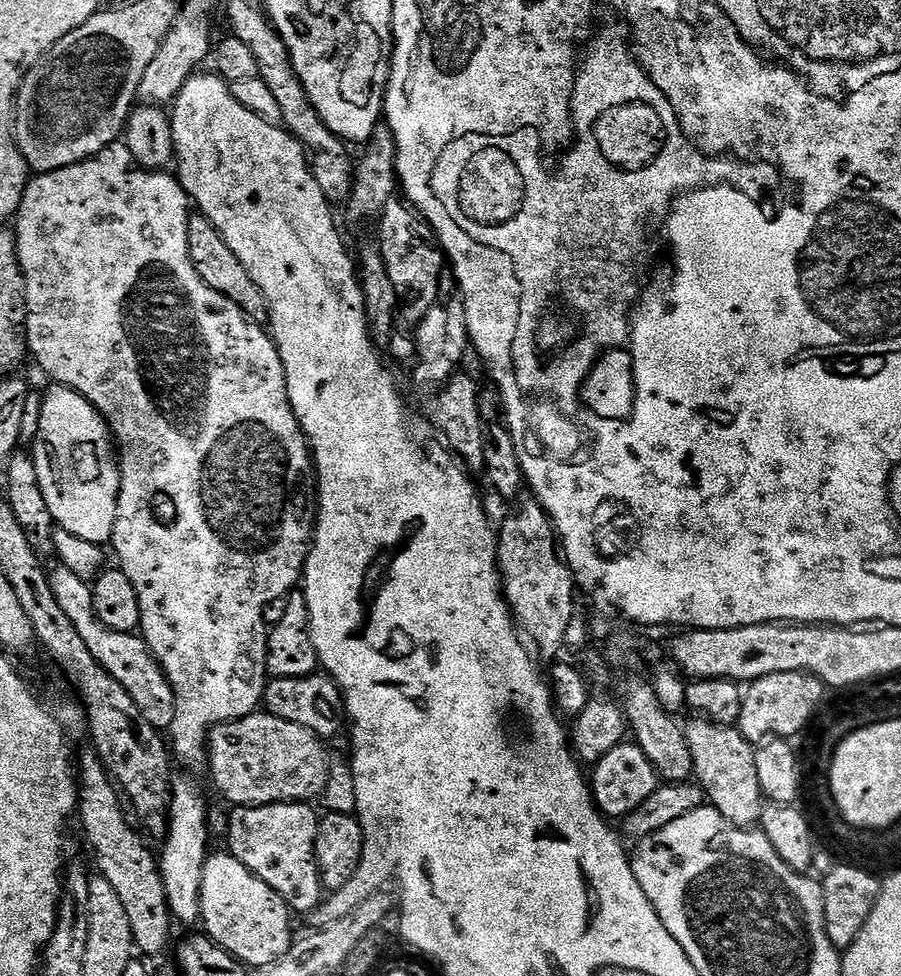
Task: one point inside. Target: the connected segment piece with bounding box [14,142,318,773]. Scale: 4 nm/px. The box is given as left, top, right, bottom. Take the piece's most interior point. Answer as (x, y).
(215, 518)

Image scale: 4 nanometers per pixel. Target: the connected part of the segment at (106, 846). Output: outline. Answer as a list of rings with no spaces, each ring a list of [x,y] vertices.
[[[95,755],[78,760],[78,820],[84,823],[84,836],[92,847],[99,875],[114,886],[130,918],[130,930],[137,949],[160,952],[172,936],[174,921],[162,886],[157,857],[147,848],[145,837],[134,827],[129,813],[122,807],[122,796],[103,764]]]

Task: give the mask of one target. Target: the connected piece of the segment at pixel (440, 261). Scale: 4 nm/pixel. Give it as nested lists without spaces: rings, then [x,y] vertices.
[[[393,198],[386,202],[386,206],[380,211],[378,223],[380,223],[380,237],[378,237],[380,253],[390,276],[390,283],[394,286],[399,323],[415,326],[422,322],[422,318],[426,318],[426,310],[430,310],[430,306],[434,306],[434,302],[440,297],[442,275],[440,267],[445,267],[446,257],[430,239],[433,235],[432,227],[411,204],[403,199]]]

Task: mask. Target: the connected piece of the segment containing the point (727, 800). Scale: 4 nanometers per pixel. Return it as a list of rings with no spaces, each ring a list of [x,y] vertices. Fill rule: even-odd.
[[[692,718],[684,728],[694,757],[694,780],[703,789],[707,803],[726,818],[734,828],[755,829],[764,813],[764,791],[758,782],[756,748],[739,730],[730,724],[715,724],[712,720]]]

